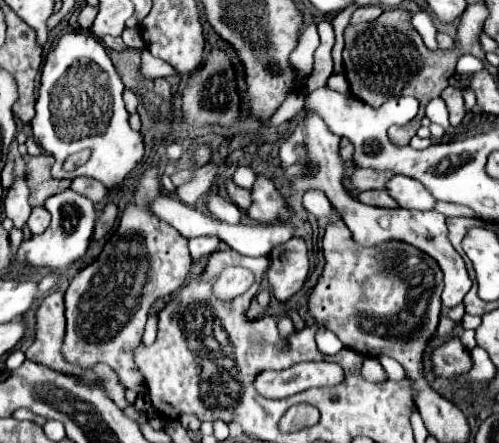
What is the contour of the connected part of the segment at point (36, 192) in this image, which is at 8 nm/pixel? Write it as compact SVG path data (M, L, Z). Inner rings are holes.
M40 154L40 156L24 156L26 172L24 180L32 190L30 204L32 206L44 206L46 198L70 188L72 180L56 180L50 176L50 168L54 164L54 158L50 154Z

